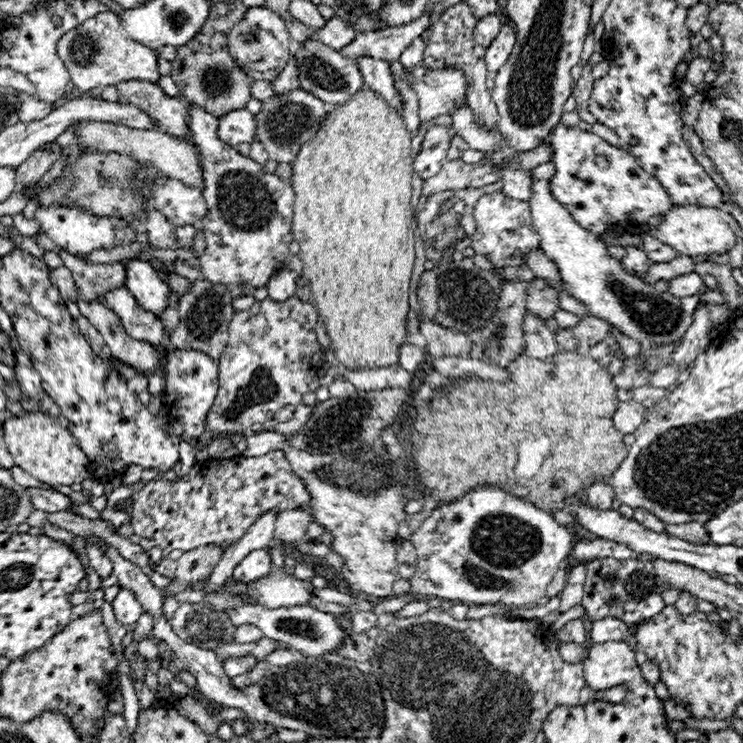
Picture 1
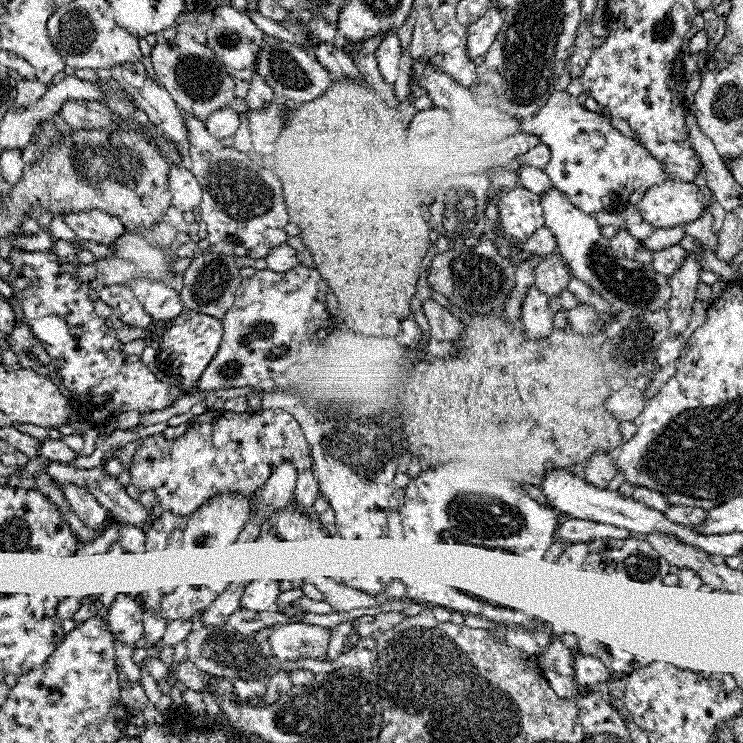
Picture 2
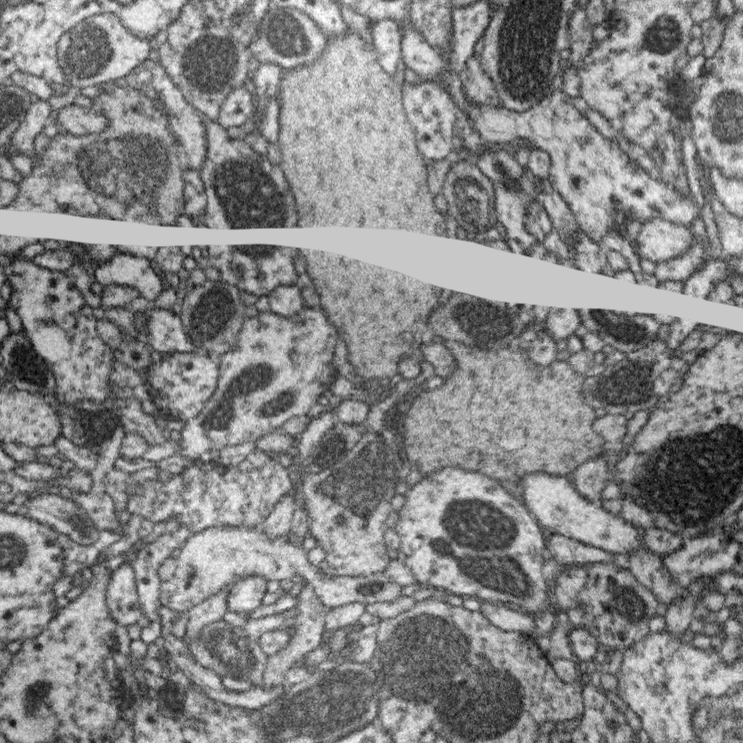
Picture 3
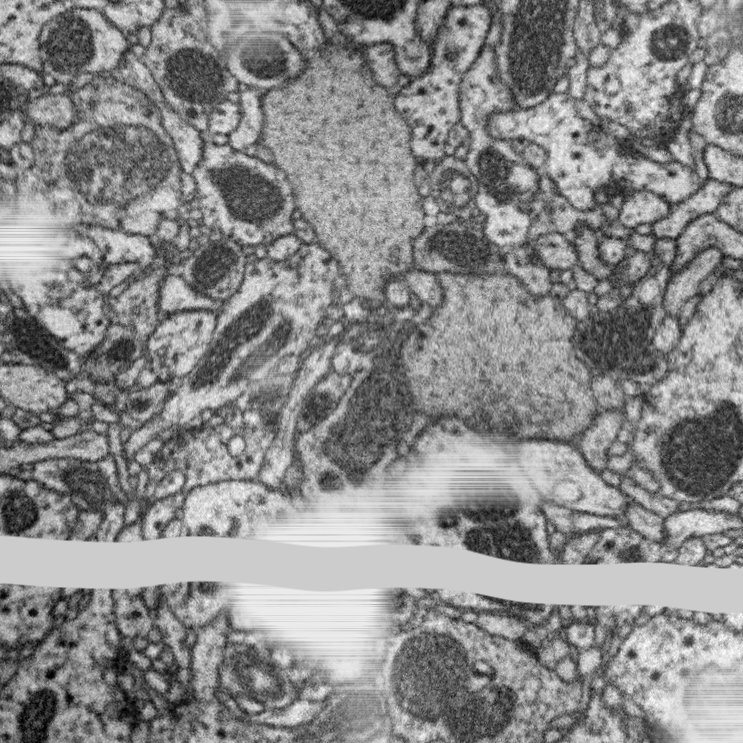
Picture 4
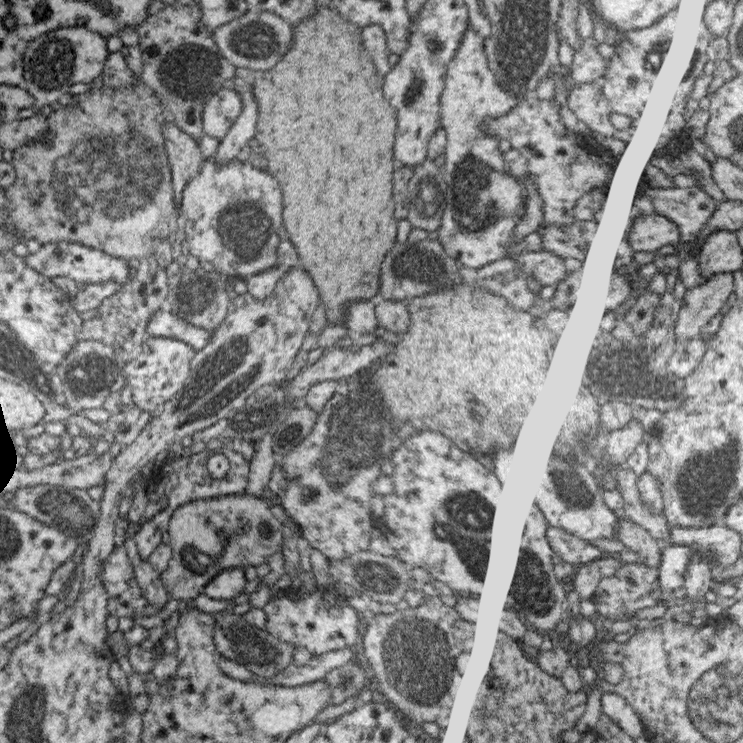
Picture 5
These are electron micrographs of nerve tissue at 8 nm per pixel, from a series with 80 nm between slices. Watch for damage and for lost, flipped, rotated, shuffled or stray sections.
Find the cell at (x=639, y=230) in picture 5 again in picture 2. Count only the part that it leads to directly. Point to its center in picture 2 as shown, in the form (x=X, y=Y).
(x=674, y=203)

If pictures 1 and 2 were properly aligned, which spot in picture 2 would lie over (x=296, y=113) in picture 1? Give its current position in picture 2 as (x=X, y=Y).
(x=276, y=114)

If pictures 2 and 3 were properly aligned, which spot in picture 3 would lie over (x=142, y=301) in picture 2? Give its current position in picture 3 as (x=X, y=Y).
(x=144, y=327)

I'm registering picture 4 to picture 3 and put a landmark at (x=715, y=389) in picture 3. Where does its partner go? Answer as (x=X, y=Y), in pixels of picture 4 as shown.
(x=713, y=352)

